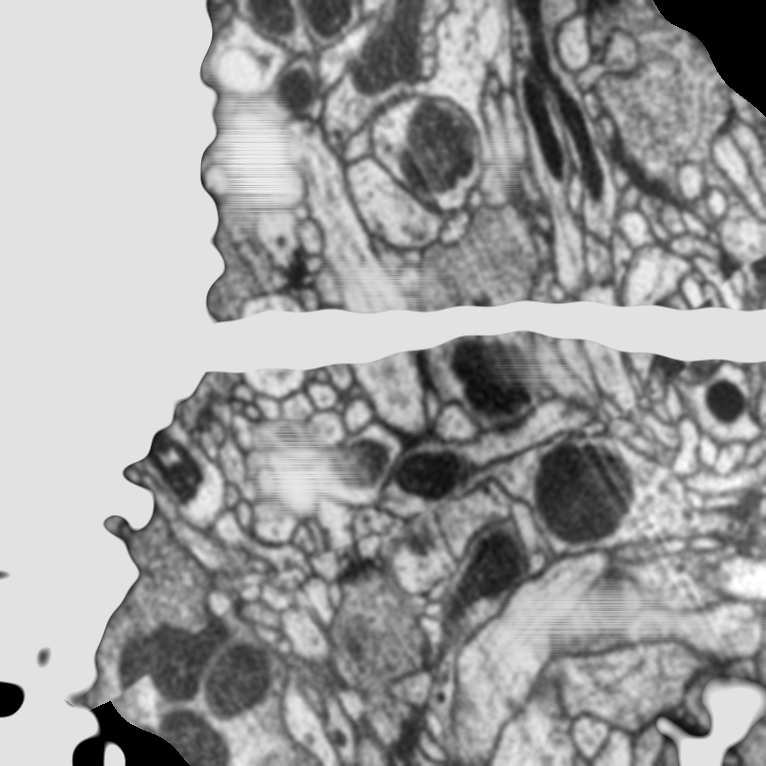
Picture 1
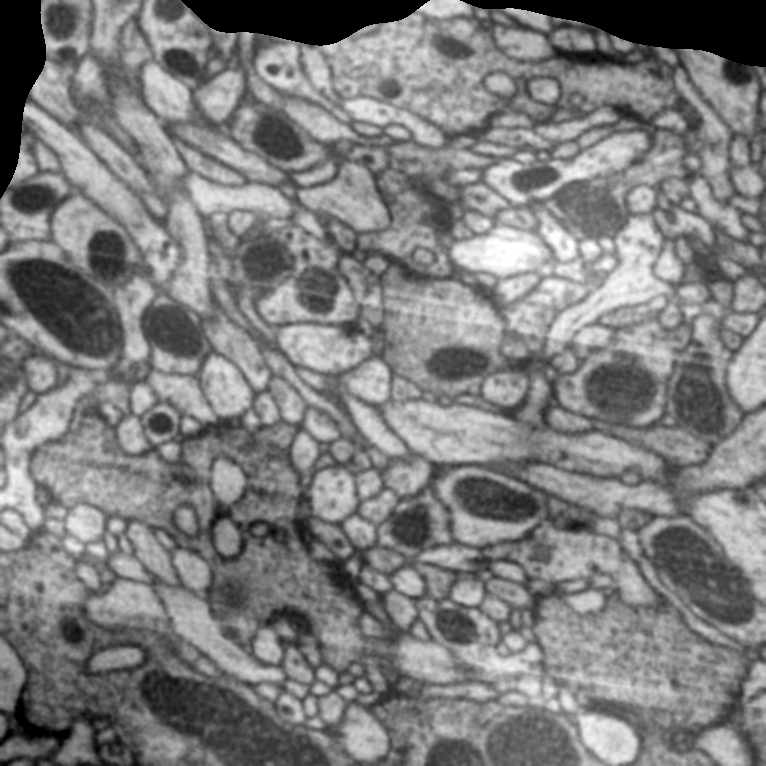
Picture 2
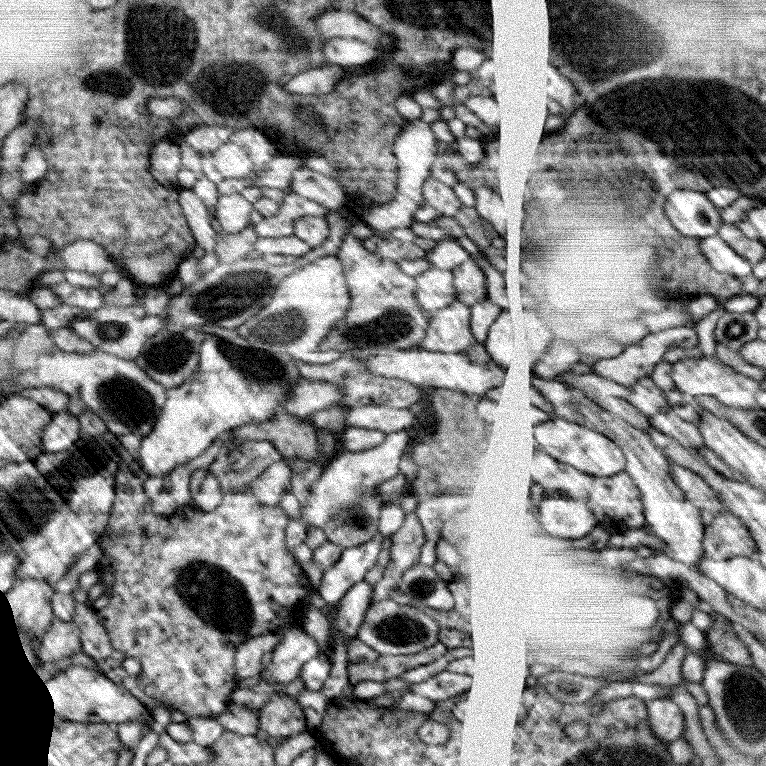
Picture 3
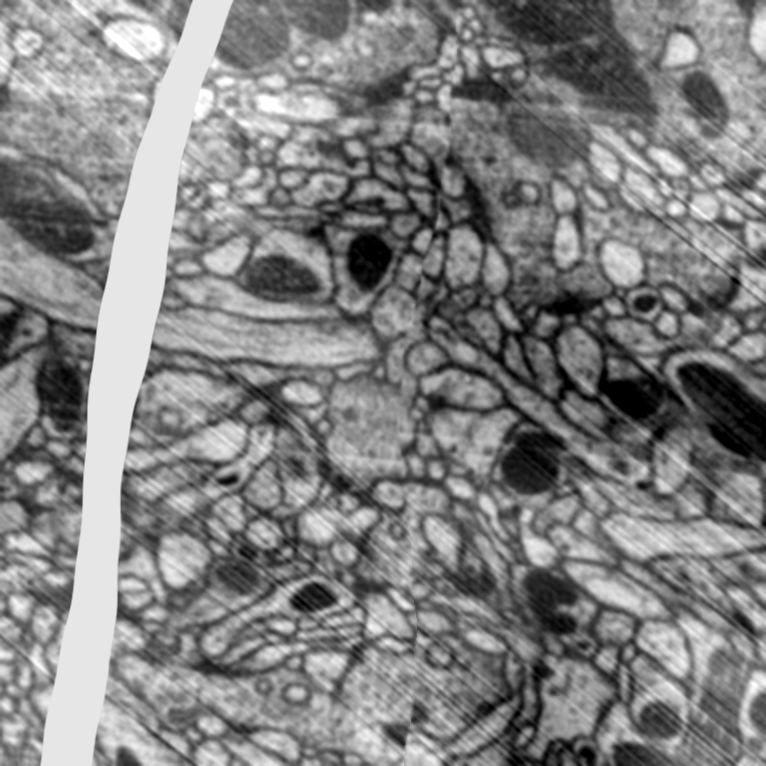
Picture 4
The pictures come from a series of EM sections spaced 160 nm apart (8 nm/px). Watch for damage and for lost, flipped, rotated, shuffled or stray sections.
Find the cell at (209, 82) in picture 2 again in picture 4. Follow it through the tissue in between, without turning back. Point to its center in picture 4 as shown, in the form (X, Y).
(616, 627)

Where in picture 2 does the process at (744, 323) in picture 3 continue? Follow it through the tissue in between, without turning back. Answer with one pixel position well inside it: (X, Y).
(161, 423)

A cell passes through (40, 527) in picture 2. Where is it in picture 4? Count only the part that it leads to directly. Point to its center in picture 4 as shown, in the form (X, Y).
(757, 286)

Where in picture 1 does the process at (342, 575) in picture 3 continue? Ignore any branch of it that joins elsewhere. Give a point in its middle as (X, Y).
(652, 276)

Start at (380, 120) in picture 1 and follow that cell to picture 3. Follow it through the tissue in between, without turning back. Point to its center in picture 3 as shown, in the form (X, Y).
(616, 500)

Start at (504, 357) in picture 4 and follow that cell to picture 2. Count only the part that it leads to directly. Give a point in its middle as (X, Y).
(291, 406)

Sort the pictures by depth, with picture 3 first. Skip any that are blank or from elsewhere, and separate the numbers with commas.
3, 4, 2, 1

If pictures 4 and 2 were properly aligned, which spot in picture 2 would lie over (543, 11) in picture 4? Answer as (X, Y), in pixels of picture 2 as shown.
(227, 720)

